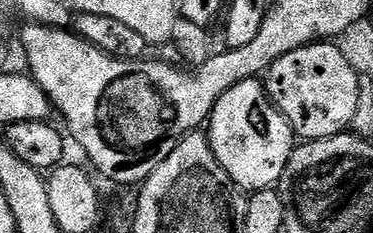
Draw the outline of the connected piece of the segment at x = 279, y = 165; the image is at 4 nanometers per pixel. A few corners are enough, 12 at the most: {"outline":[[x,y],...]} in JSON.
{"outline":[[258,78],[216,101],[205,134],[246,193],[276,186],[295,132]]}

